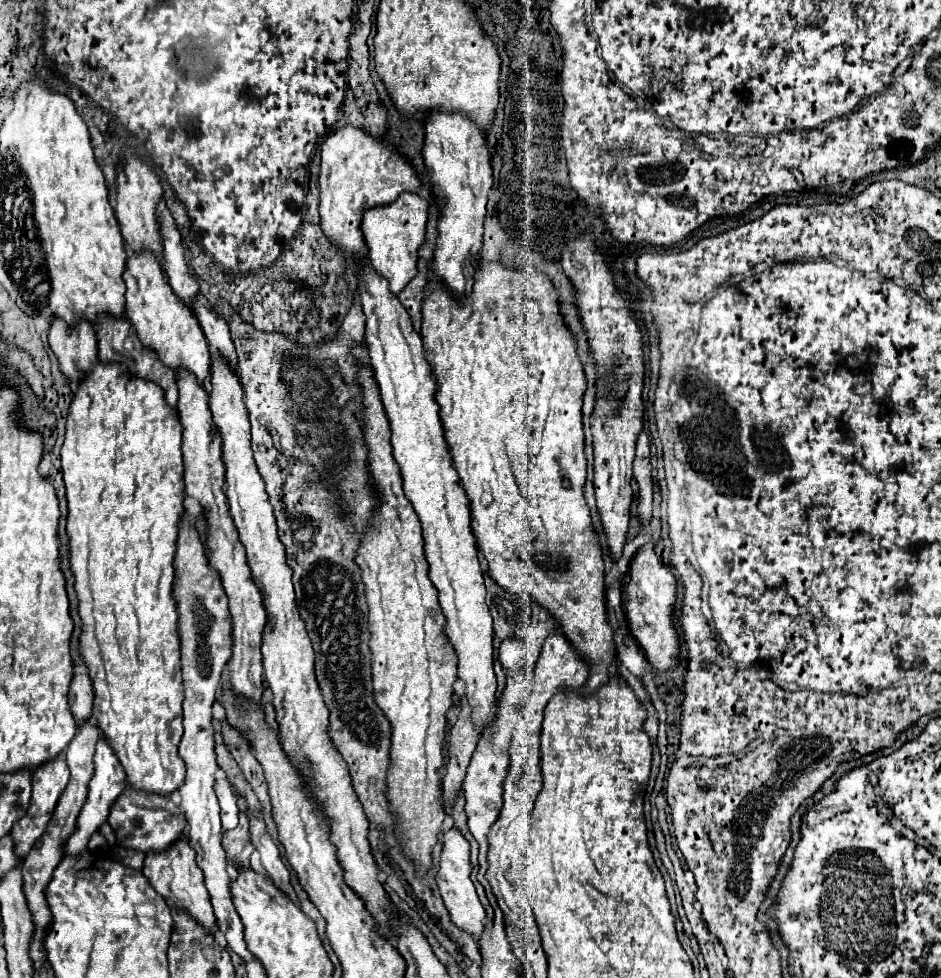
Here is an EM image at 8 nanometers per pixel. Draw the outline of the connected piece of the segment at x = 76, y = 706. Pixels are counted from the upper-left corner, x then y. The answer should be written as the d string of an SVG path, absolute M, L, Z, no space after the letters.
M75 674L69 688L69 706L77 724L83 724L91 718L91 704L93 704L93 686L87 674Z

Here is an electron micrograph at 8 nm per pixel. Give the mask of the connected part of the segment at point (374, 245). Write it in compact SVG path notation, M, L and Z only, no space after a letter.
M413 192L401 194L389 206L371 208L363 216L361 230L369 246L369 260L373 268L379 272L379 276L383 276L389 282L389 290L395 296L417 274L419 250L425 244L425 236L427 236L427 218L429 218L429 202Z

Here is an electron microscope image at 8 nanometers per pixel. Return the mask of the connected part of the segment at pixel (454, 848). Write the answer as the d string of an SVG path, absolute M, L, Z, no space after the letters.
M449 828L443 830L441 834L443 840L443 848L441 848L441 856L439 856L439 872L437 872L437 884L439 884L439 892L441 898L445 902L445 908L451 914L451 922L455 926L459 926L465 932L471 932L475 936L479 936L483 932L485 926L485 908L481 906L475 886L471 882L471 862L469 862L469 842L463 838L463 834L457 828Z

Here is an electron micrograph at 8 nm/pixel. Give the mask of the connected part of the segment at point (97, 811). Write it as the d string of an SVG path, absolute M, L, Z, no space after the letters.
M101 738L97 742L97 752L95 752L95 774L93 774L93 780L89 784L89 796L87 796L87 802L83 804L79 816L77 816L77 828L75 832L65 840L63 844L63 856L81 856L81 852L85 852L87 848L87 842L91 838L91 834L103 824L107 822L107 814L111 810L111 806L115 804L117 796L125 790L125 772L123 772L123 766L119 764L117 756L113 754L113 750L109 748L109 744Z

